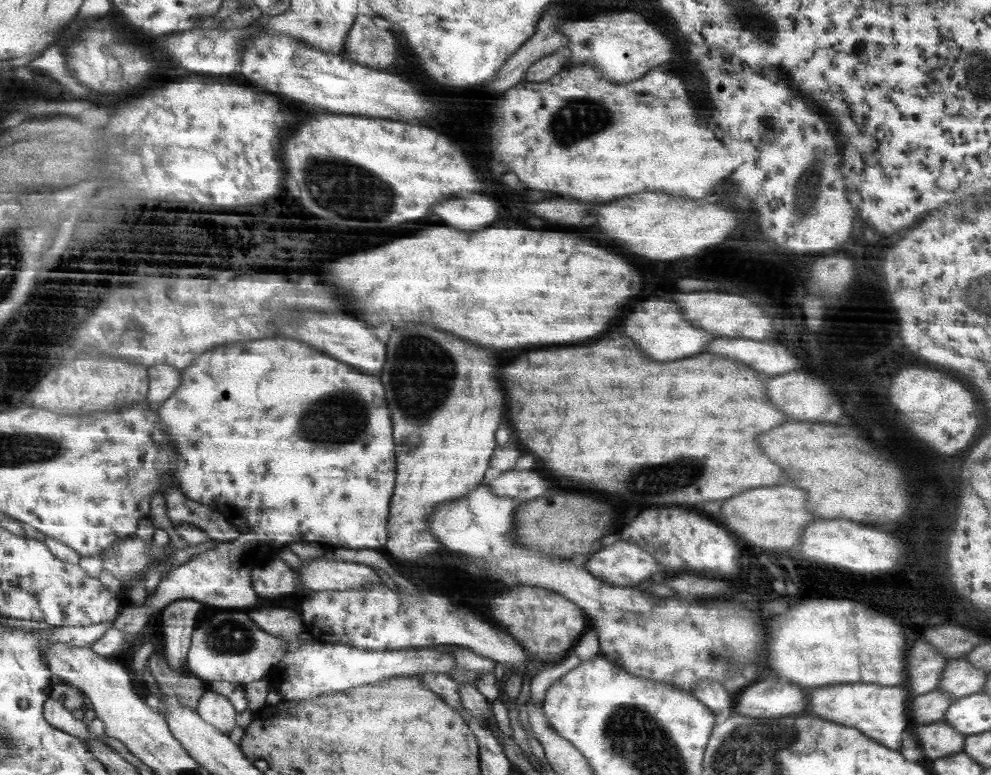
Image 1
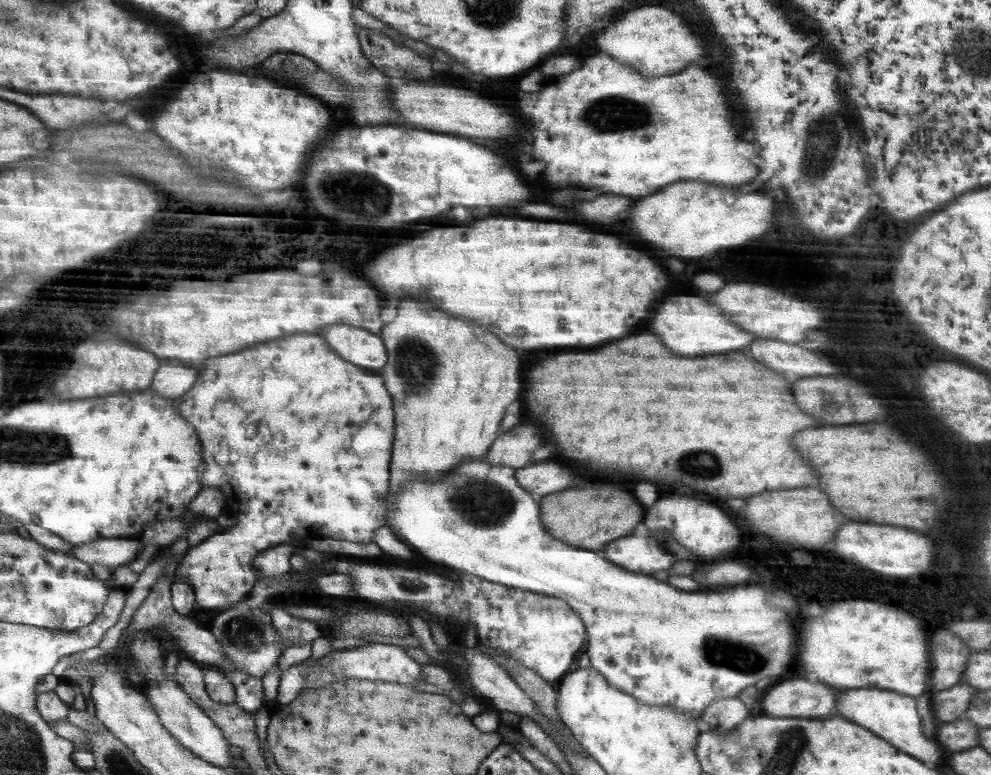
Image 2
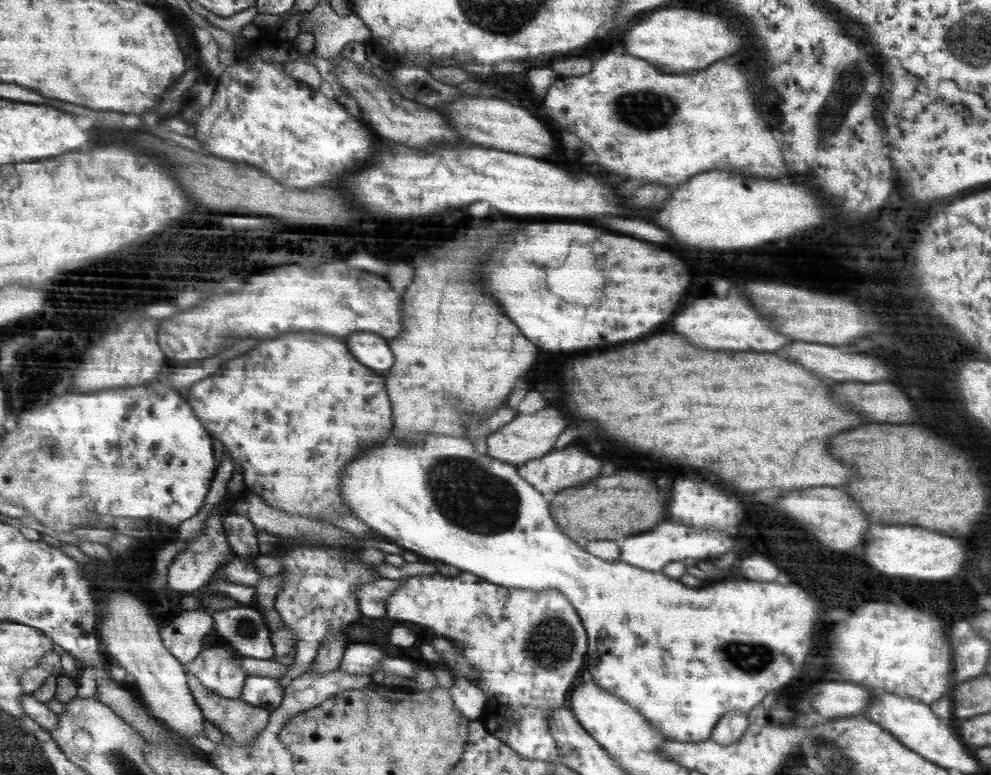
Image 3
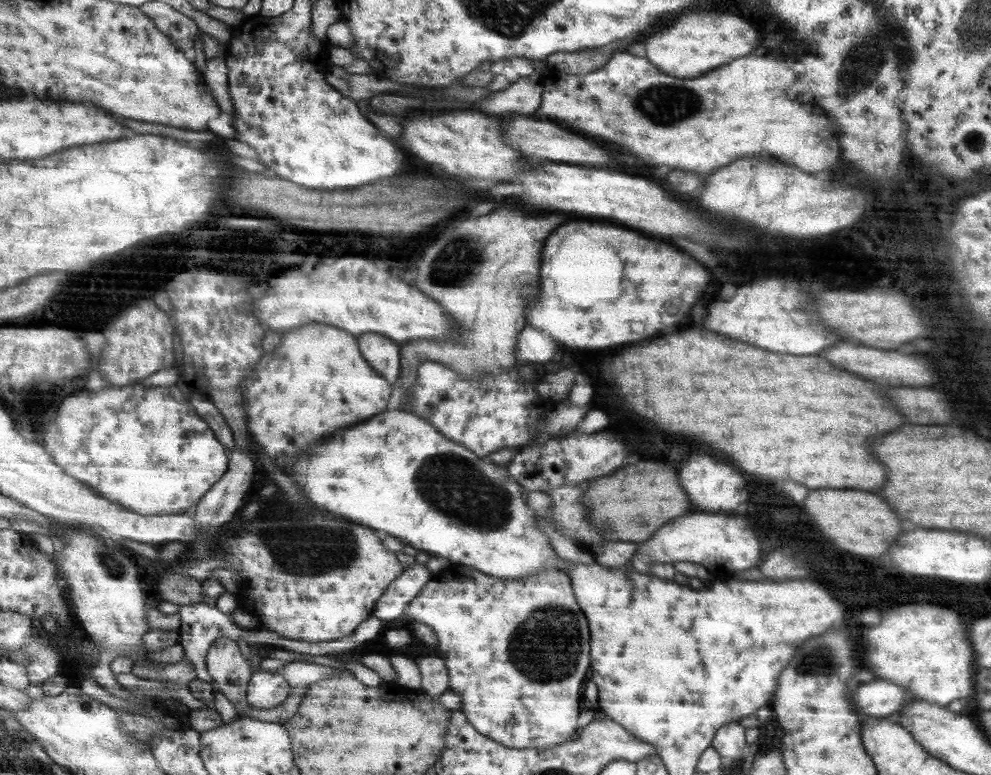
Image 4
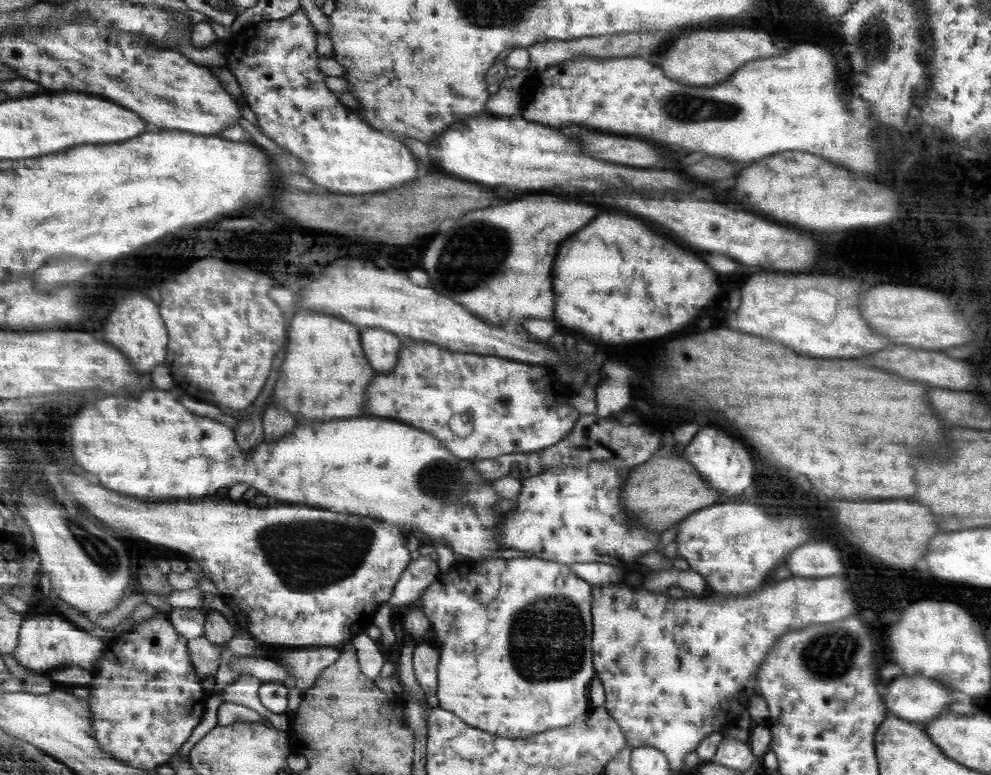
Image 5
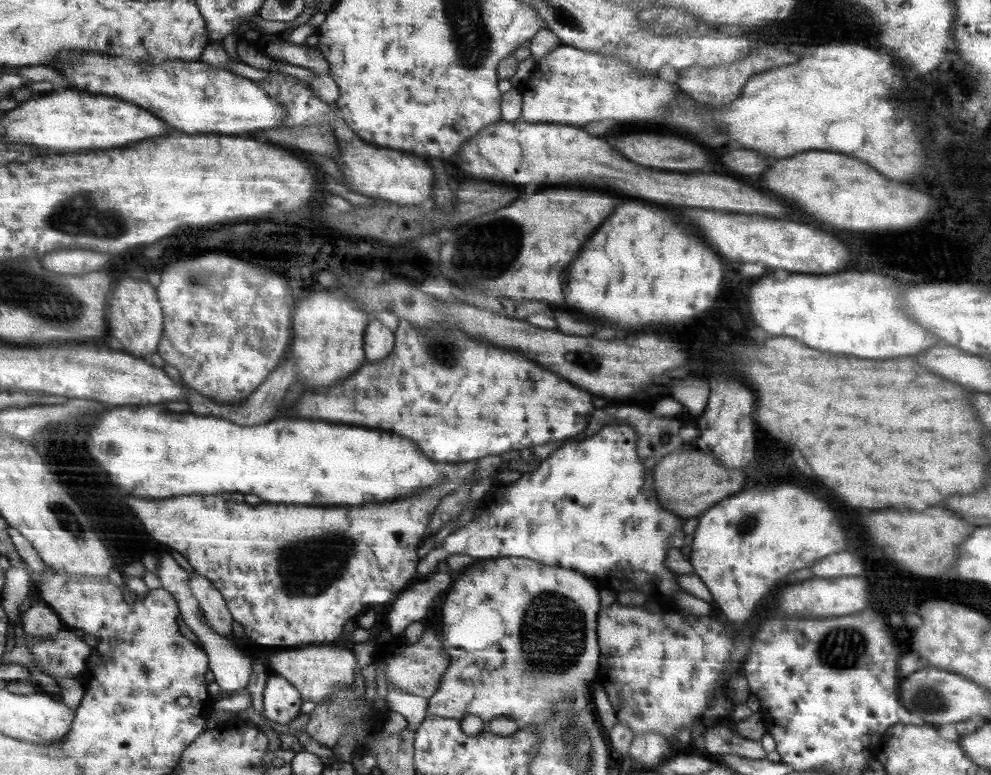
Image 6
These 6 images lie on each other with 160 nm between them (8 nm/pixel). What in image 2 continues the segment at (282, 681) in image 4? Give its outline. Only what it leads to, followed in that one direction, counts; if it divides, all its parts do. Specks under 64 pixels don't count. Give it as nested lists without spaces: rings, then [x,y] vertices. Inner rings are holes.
[[[231,671],[226,673],[230,681],[234,683],[236,694],[236,703],[247,712],[255,713],[261,706],[270,706],[270,703],[264,702],[265,692],[263,692],[263,682],[261,678],[255,678],[246,672]]]

